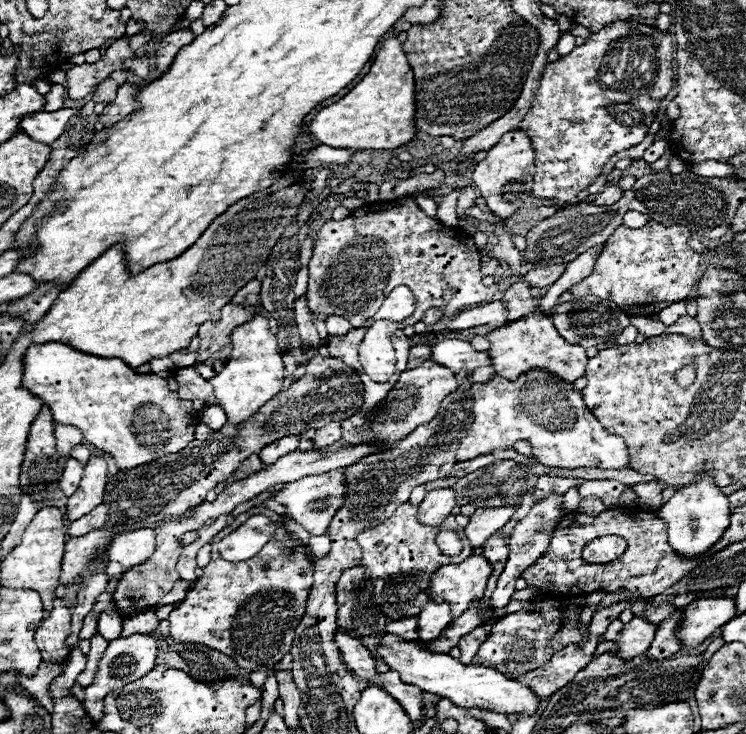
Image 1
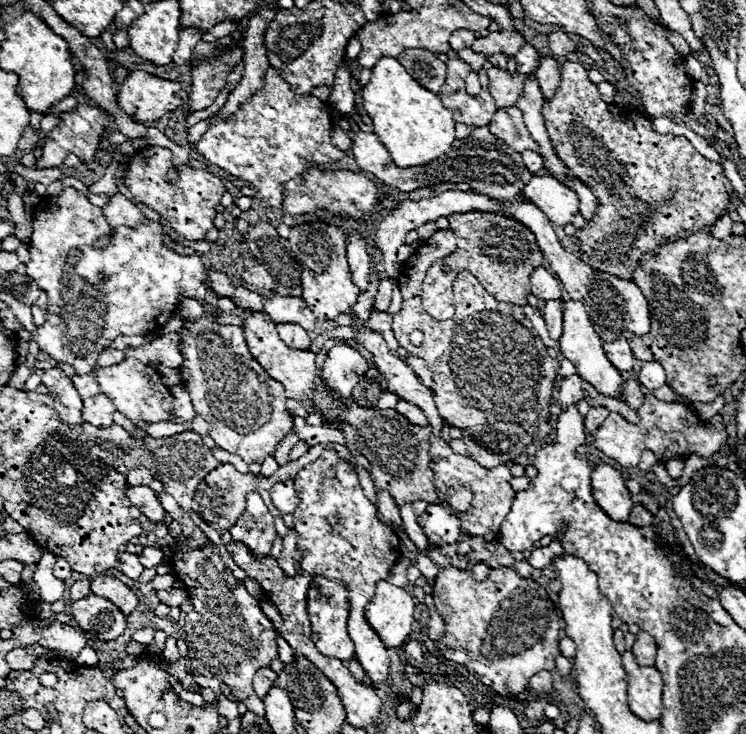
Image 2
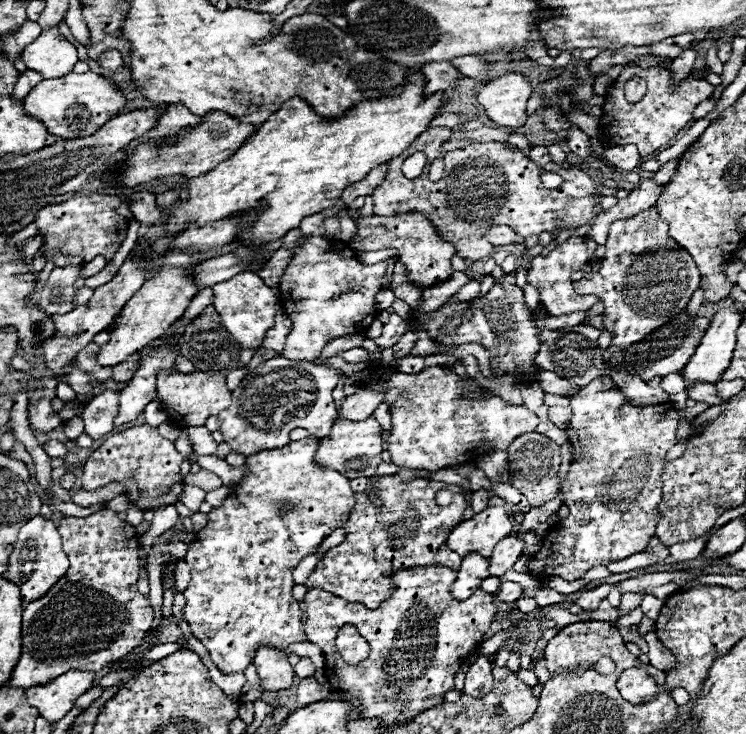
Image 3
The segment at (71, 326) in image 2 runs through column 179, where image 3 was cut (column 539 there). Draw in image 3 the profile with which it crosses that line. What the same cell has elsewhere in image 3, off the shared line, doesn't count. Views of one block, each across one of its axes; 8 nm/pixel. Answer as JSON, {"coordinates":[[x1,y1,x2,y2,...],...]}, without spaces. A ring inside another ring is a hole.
{"coordinates":[[572,236,564,244,554,246,548,254,534,256,532,266,528,270,528,284,532,284,538,290,542,308,546,310,548,316,562,316,562,314,582,312,582,310,592,308,596,302,600,302,600,298,576,294,574,288,572,288,572,274,582,270,588,264,588,260,590,260,588,258,588,246,586,246,582,236]]}

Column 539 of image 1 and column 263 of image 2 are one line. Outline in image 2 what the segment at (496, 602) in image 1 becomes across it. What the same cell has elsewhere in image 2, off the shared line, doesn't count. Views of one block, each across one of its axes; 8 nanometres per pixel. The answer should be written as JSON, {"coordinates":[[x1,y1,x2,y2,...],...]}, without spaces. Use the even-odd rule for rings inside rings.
{"coordinates":[[250,492,246,498,246,512,244,516,230,528,232,540,244,544,252,556,266,558,270,556,270,548,276,540,274,518,268,512,268,506,260,498,260,494]]}

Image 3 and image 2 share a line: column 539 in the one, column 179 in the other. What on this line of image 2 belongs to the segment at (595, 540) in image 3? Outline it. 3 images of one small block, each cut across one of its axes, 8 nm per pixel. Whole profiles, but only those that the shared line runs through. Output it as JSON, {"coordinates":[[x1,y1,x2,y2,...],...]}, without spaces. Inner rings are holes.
{"coordinates":[[216,546,176,552,170,560,176,576,184,582,194,608,182,626,190,650,188,660,198,674,218,678,232,690,238,702,246,704,258,718,264,718,264,704,252,690,252,676,278,658,278,630,262,614,258,600,246,592,242,580,234,578,226,568]]}

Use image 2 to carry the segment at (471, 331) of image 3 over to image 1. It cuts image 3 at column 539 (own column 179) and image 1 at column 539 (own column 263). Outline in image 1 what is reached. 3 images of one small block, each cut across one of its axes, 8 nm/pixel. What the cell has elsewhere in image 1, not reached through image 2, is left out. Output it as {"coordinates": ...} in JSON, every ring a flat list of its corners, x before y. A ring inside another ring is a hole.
{"coordinates":[[532,368,524,374,520,374,516,380,506,380,500,376,494,376,490,382,484,384,472,384,468,388,468,394,472,398,472,412,474,412,474,424,470,432,462,438,458,446,458,462,472,460,476,456,488,454,496,448,512,448,518,440,526,440,534,446,534,458,542,462,544,466,558,466,558,468,610,468,610,470,622,470,628,468,628,452,622,438,608,434,600,422,588,412,582,392,574,392,572,384,552,376,548,370]]}

